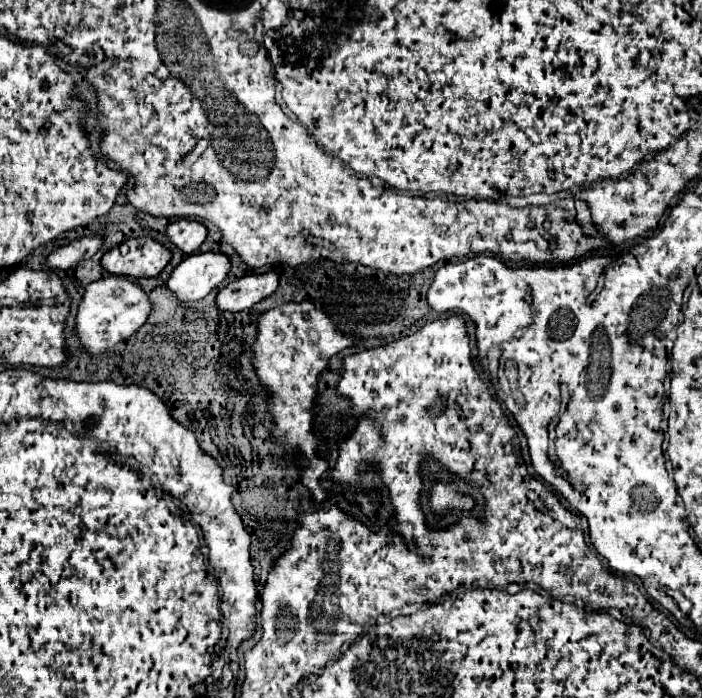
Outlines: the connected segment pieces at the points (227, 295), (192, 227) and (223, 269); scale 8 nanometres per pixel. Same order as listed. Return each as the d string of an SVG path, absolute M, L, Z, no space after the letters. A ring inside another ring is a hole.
M274 270L266 274L250 274L236 282L230 282L218 294L218 308L224 312L240 312L252 308L256 302L268 298L278 288L278 274Z
M178 220L172 222L166 230L166 236L174 246L178 246L184 254L192 254L200 248L200 244L206 240L208 230L198 220Z
M220 252L192 254L174 268L168 280L168 288L174 290L174 294L178 294L182 302L202 300L220 282L226 280L228 272L230 272L230 258L226 254Z

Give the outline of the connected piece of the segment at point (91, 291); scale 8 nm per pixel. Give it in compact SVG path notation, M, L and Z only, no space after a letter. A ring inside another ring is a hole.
M126 276L100 278L86 288L86 294L78 308L80 342L90 354L100 354L106 348L128 340L146 322L150 312L152 302L138 282L132 282Z

